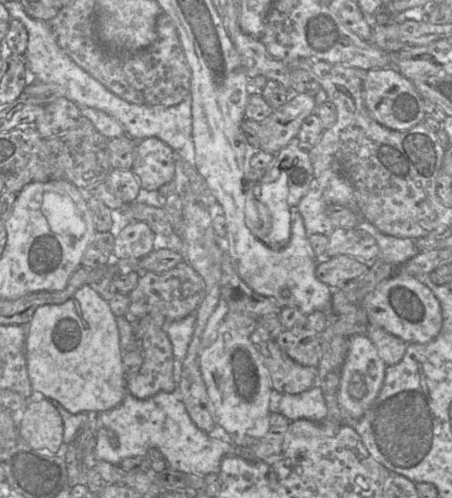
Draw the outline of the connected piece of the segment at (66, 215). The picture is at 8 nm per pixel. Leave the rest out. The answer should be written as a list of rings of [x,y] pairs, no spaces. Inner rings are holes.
[[[47,192],[41,209],[53,231],[74,238],[79,238],[84,233],[85,222],[70,196]]]

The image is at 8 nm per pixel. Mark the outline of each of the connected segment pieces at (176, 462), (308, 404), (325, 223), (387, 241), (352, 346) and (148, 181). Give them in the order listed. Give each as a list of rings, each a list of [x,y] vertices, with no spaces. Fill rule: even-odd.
[[[160,392],[147,399],[138,399],[127,393],[123,401],[114,409],[95,413],[81,412],[72,414],[59,402],[51,400],[63,421],[63,443],[69,444],[80,429],[90,429],[96,438],[93,450],[95,460],[103,460],[114,465],[128,457],[146,457],[150,448],[156,448],[166,458],[168,467],[185,474],[205,476],[218,474],[221,460],[227,455],[236,455],[249,461],[259,461],[248,447],[234,445],[228,436],[211,437],[199,429],[190,418],[185,405],[176,392]],[[109,438],[118,438],[118,446],[114,448]]]
[[[316,383],[307,391],[298,394],[285,394],[277,396],[276,392],[274,392],[274,399],[272,399],[271,402],[271,412],[281,413],[290,421],[306,419],[321,423],[327,417],[328,409],[322,389],[318,383]]]
[[[311,187],[299,202],[297,209],[303,216],[306,233],[324,234],[329,237],[335,230],[335,226],[327,214],[328,202],[318,187]]]
[[[362,220],[356,228],[367,231],[376,239],[380,249],[377,259],[382,259],[396,267],[403,265],[420,253],[415,239],[386,235],[367,220]]]
[[[367,335],[351,337],[338,389],[338,404],[342,410],[342,423],[344,423],[345,417],[361,418],[371,407],[382,388],[386,367],[387,365],[380,357],[376,346]]]
[[[148,137],[137,142],[131,170],[140,183],[143,195],[158,193],[161,187],[172,182],[176,176],[177,164],[175,161],[175,151],[156,137]]]

